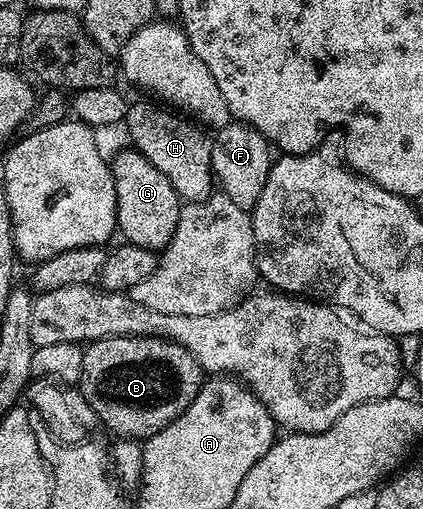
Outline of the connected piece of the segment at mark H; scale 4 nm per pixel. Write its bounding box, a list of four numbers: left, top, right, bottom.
[124,100,214,201]

